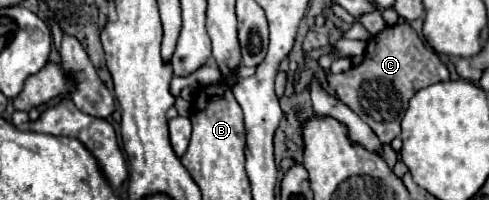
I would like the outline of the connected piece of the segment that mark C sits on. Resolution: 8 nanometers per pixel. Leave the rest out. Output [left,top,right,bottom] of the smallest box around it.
[326,23,450,145]

